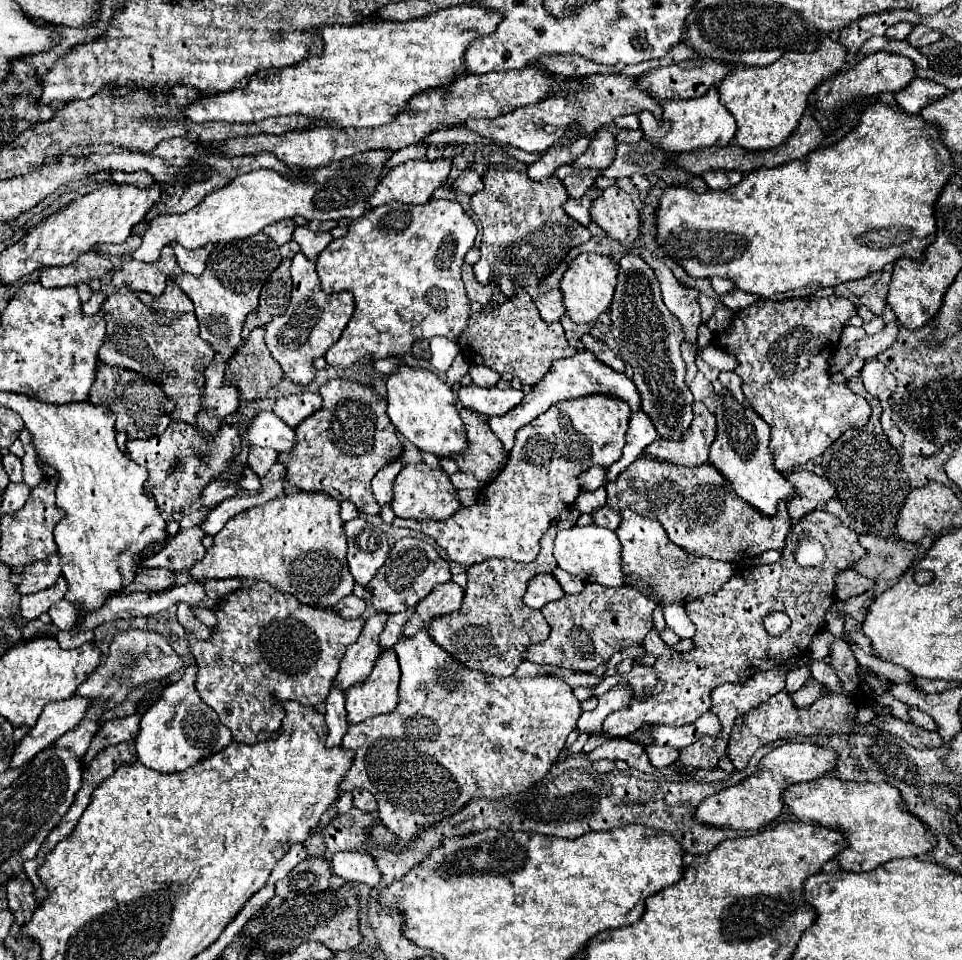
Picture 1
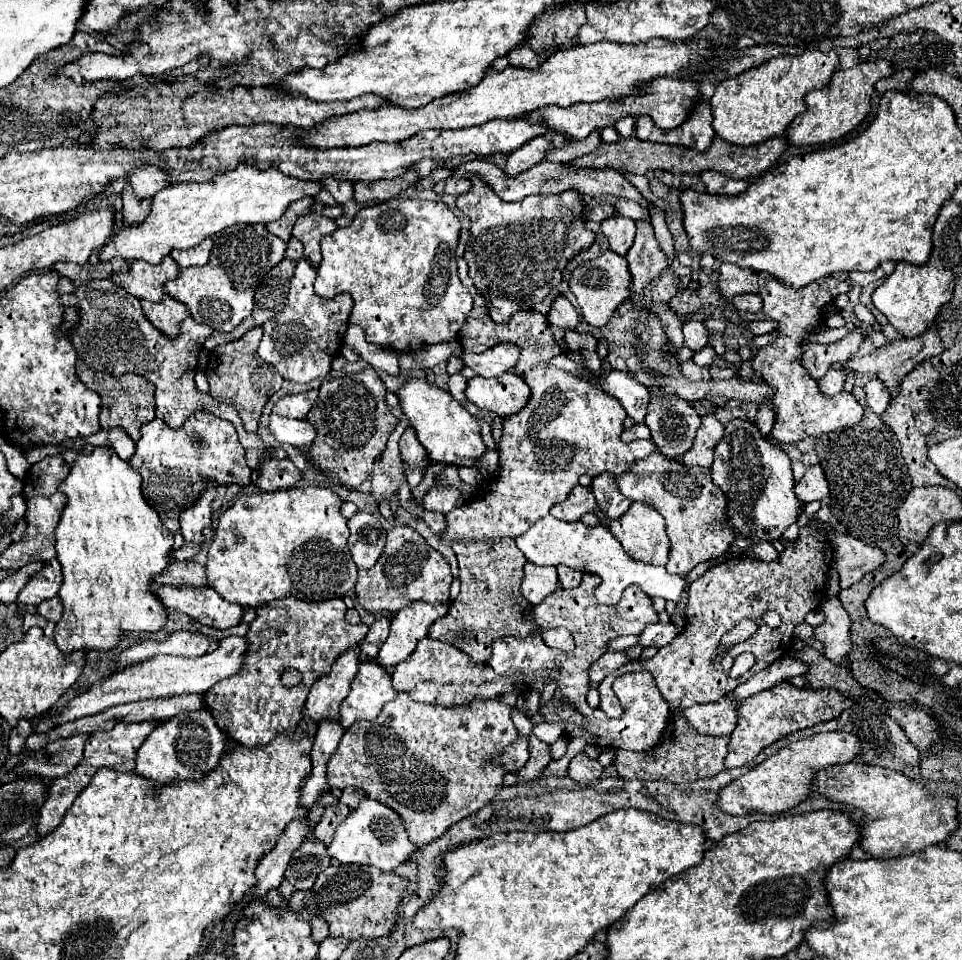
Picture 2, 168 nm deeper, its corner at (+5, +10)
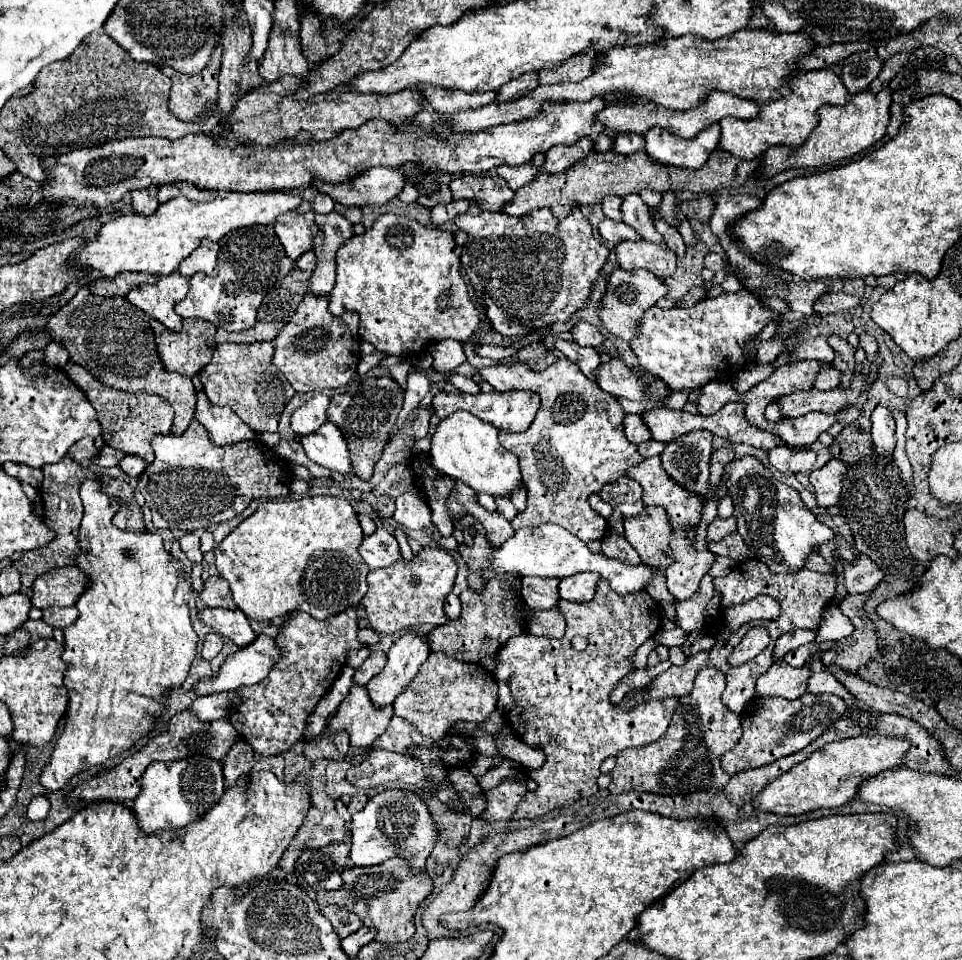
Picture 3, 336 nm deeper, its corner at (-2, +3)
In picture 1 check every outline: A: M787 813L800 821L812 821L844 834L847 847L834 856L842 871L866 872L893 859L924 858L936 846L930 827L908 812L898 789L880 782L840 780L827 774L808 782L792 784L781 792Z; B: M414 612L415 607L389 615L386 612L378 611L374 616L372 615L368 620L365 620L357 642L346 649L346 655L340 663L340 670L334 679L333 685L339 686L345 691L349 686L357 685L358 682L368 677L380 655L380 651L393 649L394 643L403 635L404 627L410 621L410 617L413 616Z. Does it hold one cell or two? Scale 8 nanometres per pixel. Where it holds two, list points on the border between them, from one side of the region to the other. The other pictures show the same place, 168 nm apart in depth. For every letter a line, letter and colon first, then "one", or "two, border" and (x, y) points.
A: one
B: two, border (388, 615), (383, 629), (379, 633), (378, 640), (381, 649)

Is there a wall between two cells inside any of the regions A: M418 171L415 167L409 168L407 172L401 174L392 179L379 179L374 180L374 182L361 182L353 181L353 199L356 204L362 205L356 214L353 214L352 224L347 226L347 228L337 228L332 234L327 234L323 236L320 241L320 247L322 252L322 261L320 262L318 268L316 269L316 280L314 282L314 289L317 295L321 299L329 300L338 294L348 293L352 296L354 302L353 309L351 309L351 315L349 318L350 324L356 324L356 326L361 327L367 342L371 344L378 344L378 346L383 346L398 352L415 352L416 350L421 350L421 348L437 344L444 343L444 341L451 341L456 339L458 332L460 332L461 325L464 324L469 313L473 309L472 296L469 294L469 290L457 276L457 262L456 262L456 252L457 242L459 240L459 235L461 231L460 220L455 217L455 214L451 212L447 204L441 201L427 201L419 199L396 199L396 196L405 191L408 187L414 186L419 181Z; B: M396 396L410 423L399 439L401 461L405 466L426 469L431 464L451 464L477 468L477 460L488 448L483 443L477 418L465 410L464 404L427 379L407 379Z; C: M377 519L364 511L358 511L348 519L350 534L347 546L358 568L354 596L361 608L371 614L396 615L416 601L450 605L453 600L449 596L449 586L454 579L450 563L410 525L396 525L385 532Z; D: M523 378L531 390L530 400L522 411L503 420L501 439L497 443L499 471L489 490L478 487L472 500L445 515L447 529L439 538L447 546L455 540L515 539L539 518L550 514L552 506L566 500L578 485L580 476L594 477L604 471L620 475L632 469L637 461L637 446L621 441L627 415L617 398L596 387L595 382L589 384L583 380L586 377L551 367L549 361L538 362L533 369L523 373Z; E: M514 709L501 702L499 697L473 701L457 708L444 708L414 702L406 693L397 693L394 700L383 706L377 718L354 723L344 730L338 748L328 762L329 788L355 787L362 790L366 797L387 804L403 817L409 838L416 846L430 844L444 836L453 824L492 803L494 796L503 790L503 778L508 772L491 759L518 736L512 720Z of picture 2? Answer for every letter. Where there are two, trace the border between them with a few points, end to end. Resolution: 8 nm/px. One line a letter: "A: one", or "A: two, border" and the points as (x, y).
A: two, border (395, 198), (376, 201), (363, 206)
B: two, border (409, 425), (413, 428), (418, 442), (424, 448), (425, 458), (430, 464)
C: two, border (386, 532), (383, 551), (374, 564), (371, 567), (358, 569)
D: one
E: one

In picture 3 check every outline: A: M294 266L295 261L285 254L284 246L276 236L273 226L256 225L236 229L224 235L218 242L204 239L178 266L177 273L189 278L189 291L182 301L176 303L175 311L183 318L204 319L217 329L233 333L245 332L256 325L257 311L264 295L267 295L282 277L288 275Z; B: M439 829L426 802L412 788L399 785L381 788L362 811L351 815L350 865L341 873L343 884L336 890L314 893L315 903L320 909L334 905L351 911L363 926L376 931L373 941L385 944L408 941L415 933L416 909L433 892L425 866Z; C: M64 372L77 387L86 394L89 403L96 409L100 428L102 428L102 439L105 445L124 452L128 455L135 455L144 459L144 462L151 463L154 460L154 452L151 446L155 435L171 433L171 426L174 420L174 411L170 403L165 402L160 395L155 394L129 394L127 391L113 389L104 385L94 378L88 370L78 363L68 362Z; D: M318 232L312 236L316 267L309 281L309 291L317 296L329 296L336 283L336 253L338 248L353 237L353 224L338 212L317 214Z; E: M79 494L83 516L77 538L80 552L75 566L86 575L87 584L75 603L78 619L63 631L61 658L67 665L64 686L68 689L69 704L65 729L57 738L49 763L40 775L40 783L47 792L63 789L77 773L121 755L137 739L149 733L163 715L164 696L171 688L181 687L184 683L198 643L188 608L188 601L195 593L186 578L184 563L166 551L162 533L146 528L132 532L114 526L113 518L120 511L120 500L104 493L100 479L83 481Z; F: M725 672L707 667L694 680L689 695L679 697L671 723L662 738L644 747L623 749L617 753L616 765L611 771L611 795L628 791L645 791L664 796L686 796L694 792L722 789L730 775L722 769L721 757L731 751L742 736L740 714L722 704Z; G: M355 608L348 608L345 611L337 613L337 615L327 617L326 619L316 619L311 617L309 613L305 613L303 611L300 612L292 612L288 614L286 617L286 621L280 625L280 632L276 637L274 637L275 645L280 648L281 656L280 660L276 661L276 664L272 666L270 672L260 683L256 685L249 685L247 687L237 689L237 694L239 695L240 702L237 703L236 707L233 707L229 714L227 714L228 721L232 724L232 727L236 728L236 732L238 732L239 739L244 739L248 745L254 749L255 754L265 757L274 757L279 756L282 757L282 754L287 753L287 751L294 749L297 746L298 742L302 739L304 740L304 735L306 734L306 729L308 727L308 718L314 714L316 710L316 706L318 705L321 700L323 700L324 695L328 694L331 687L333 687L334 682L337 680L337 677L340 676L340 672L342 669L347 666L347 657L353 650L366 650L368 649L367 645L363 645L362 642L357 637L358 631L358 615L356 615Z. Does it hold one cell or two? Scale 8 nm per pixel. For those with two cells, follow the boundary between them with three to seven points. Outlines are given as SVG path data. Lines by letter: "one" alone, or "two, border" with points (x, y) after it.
A: two, border (217, 242), (219, 247), (216, 273), (209, 275), (196, 272), (189, 278)
B: two, border (350, 865), (368, 866), (398, 856), (412, 873), (417, 874), (424, 870)
C: one
D: one
E: one
F: one
G: one

